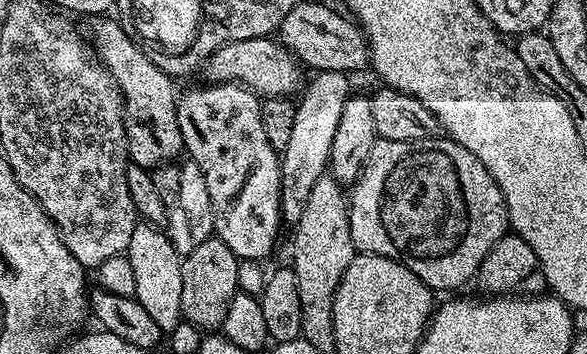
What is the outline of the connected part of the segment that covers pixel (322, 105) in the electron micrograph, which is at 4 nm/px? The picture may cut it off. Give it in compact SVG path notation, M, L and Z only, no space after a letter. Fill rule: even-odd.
M315 72L312 77L312 80L310 77L306 81L305 87L298 97L293 114L293 130L289 133L289 142L281 149L279 215L282 223L288 224L288 226L299 223L301 210L305 206L305 202L309 202L309 194L313 191L313 186L317 186L317 182L328 171L331 163L333 133L336 132L337 122L341 119L341 110L345 110L345 102L353 92L350 82L347 81L350 80L348 73Z

